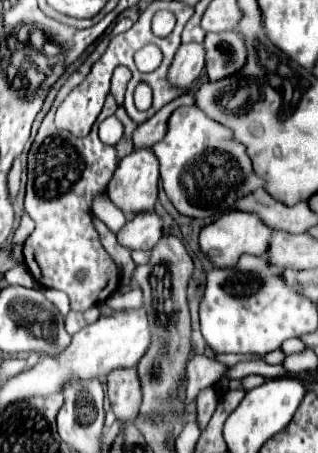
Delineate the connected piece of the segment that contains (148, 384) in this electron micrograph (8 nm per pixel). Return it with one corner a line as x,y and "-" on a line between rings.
163,237
155,247
151,261
147,265
135,267
133,281
143,291
143,305
151,315
153,327
153,341
147,349
147,355
137,365
141,389
143,389
143,405
141,413
149,415
151,411
167,411
165,399
177,387
179,379
183,377
183,369
189,355
189,341
191,341
191,321
189,321
189,307
187,307
187,285
193,275
193,259
185,251
183,243
177,237

